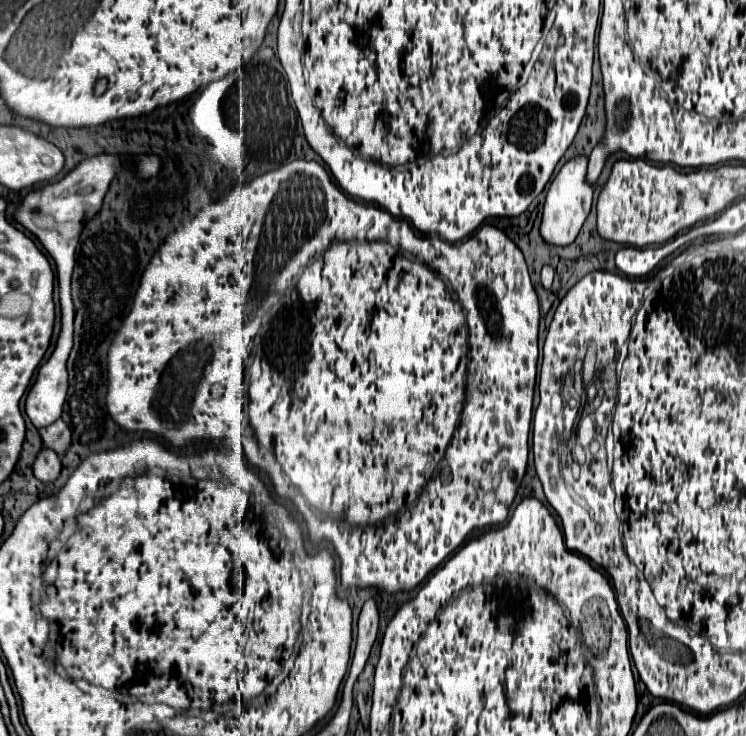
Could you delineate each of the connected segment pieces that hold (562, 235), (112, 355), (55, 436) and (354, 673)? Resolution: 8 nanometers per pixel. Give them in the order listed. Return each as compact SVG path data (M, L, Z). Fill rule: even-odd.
M586 155L572 157L568 163L562 165L560 173L550 183L546 203L544 203L542 227L540 227L544 241L548 241L552 245L570 245L576 239L580 227L584 225L584 221L592 209L592 197L594 197L594 185L588 185L588 181L586 181L586 169L588 169Z
M295 159L295 160L293 160L293 161L291 161L291 162L288 162L288 163L284 163L284 165L280 165L280 169L274 169L274 171L268 171L268 173L264 173L264 175L260 175L260 177L256 177L256 179L254 179L254 181L250 181L250 183L244 183L244 185L238 185L238 187L234 187L234 189L232 189L232 193L230 193L230 195L228 195L228 197L224 197L224 199L220 199L220 201L216 201L216 203L210 203L210 205L208 205L208 207L206 207L206 209L202 209L202 211L200 211L200 213L196 213L196 215L194 215L194 217L192 217L192 219L190 219L190 221L186 221L186 223L184 223L184 225L182 225L182 227L178 227L178 229L176 229L176 231L174 231L174 235L170 235L170 237L168 237L168 239L166 239L166 243L164 243L164 245L162 245L162 247L160 247L160 249L158 249L158 251L156 251L156 255L154 255L154 257L152 257L152 261L150 261L150 265L148 265L148 267L146 267L146 271L144 271L144 275L142 275L142 281L140 281L140 287L138 287L138 291L136 291L136 297L134 297L134 303L132 303L132 311L130 311L130 313L128 313L128 315L126 315L126 319L124 319L124 321L122 321L122 327L120 327L120 329L118 329L118 331L116 331L116 337L114 337L114 341L112 341L112 345L110 345L110 351L108 351L108 395L106 395L106 405L108 405L108 413L110 413L110 417L112 417L112 419L114 419L114 421L116 421L116 423L118 423L118 425L120 425L120 427L122 427L122 429L126 429L126 431L148 431L148 433L152 433L152 435L156 435L156 437L160 437L160 439L164 439L164 441L168 441L168 443L170 443L170 445L172 445L172 447L182 447L182 445L186 445L186 443L190 443L190 441L194 441L194 439L212 439L212 441L216 441L216 439L220 439L220 441L224 441L224 443L238 443L238 441L241 441L241 444L242 444L242 446L243 446L243 450L244 450L244 455L245 455L245 458L246 458L246 460L247 460L247 462L248 462L248 464L249 464L249 465L250 465L250 466L252 466L252 467L254 467L254 468L260 468L260 470L261 470L261 471L264 471L264 472L265 472L265 473L266 473L266 475L267 475L267 477L268 477L268 479L269 479L269 481L270 481L270 484L271 484L271 483L273 483L273 484L272 484L272 487L273 487L273 489L274 489L274 491L275 491L275 493L276 493L276 494L277 494L277 495L278 495L278 496L279 496L279 497L281 497L281 498L282 498L282 499L284 499L284 500L288 500L288 501L290 501L290 502L291 502L291 503L292 503L292 504L293 504L293 505L294 505L294 507L295 507L295 508L296 508L296 510L297 510L297 512L298 512L298 513L299 513L299 515L300 515L300 516L301 516L301 518L302 518L302 519L303 519L303 521L306 521L306 525L308 525L308 533L310 533L310 539L312 539L312 541L316 541L316 543L318 543L318 541L322 541L322 539L326 539L326 541L332 541L332 545L334 545L334 549L336 549L336 551L338 551L338 557L340 557L340 579L342 579L342 587L370 587L370 585L374 585L374 587L382 587L382 589L384 589L384 591L386 591L386 593L398 593L398 591L412 591L412 589L414 589L414 587L416 587L416 585L418 585L418 583L420 583L420 581L424 581L424 577L426 577L426 575L428 575L428 573L430 573L430 571L432 571L432 569L434 569L434 567L438 567L438 565L440 565L440 563L442 563L442 561L444 561L444 559L446 559L446 557L448 557L448 555L450 555L450 553L454 553L454 551L456 551L456 549L458 549L458 547L460 547L460 545L462 545L462 543L464 543L464 541L466 541L466 537L468 537L468 535L470 535L470 533L472 533L472 531L474 531L474 529L482 529L482 527L488 527L488 525L498 525L498 523L504 523L504 521L506 521L506 517L508 517L508 509L510 509L510 505L512 505L512 501L514 501L514 497L516 497L516 489L518 489L518 485L520 485L520 481L522 481L522 477L524 477L524 471L526 471L526 461L528 461L528 454L529 454L529 433L530 433L530 429L531 429L531 424L532 424L532 397L534 397L534 392L535 392L535 386L536 386L536 378L537 378L537 365L538 365L538 321L540 321L540 305L538 305L538 297L536 297L536 291L534 291L534 287L532 287L532 283L530 283L530 275L528 275L528 267L526 267L526 261L524 261L524 255L522 255L522 251L520 251L520 249L518 249L518 247L516 247L516 245L514 245L514 243L512 243L512 241L510 241L510 239L508 239L508 237L506 237L506 235L504 235L504 233L502 233L502 231L500 231L500 229L496 229L496 227L495 227L495 226L493 226L493 225L491 225L491 224L486 224L486 223L485 223L485 224L483 224L483 225L482 225L482 226L481 226L481 227L480 227L480 228L479 228L479 229L478 229L478 230L477 230L477 231L476 231L476 233L472 233L472 235L470 235L470 237L468 237L468 239L464 239L464 241L462 241L462 243L464 243L464 245L462 245L462 247L458 247L458 259L456 259L456 245L448 245L448 249L446 249L446 251L448 251L448 255L446 255L446 265L444 265L444 241L442 241L442 239L428 239L428 237L416 237L416 235L414 235L414 233L412 233L412 231L410 231L410 227L408 227L408 223L406 223L406 221L400 221L400 219L394 219L394 217L392 217L392 215L388 215L388 213L386 213L386 211L382 211L382 209L370 209L370 207L366 207L366 205L364 205L364 203L356 203L356 201L352 201L352 199L348 199L348 197L346 197L346 195L344 195L344 193L342 193L342 191L340 191L340 187L338 187L338 185L336 185L336 183L334 183L334 181L332 181L332 179L330 179L330 175L328 175L328 173L326 173L326 169L324 169L324 167L322 167L322 165L318 165L318 163L316 163L316 161L314 161L314 160L311 160L311 161L307 161L307 160L305 160L305 159ZM390 227L392 227L392 231L394 231L394 233L392 233L392 237L394 237L394 239L392 239L392 241L388 241L388 231L390 231ZM302 247L328 247L328 249L326 249L326 251L324 251L324 255L322 255L322 257L314 257L314 259L312 259L312 263L310 263L310 265L308 265L308 267L306 267L306 269L304 269L304 273L302 273L302 275L300 275L300 279L298 279L298 281L296 281L296 277L290 277L290 275L288 275L288 273L286 273L286 275L284 275L284 277L282 277L282 271L286 271L286 269L300 269L300 249L302 249ZM444 269L448 269L448 274L449 274L449 269L450 269L450 277L448 277L448 281L450 281L450 285L452 285L452 289L454 289L454 293L456 293L456 295L452 295L452 289L450 289L450 287L448 287L448 285L446 285L446 283L444 283L444 281L442 281L442 279L440 279L440 277L444 277ZM248 307L250 307L250 309L252 309L252 315L256 315L256 313L260 313L260 321L262 321L262 319L264 319L264 325L262 325L262 327L260 327L260 329L258 329L258 333L256 333L256 337L254 337L254 345L252 345L252 347L246 347L246 349L244 349L244 343L250 343L250 341L246 341L246 339L250 339L250 329L246 329L246 327L248 327L248 325L250 325L250 321L246 321L246 323L244 323L244 321L242 321L242 317L244 317L244 313L246 313L246 309L248 309ZM210 337L220 337L220 339L224 339L224 353L212 353L212 347L210 347ZM462 359L468 359L468 369L466 369L466 367L464 367L464 365L460 365L460 361L462 361ZM444 457L445 457L445 459L446 459L446 461L447 461L447 462L448 462L448 465L449 465L449 467L450 467L450 470L451 470L451 471L448 471L448 469L446 469L446 471L444 471L444 469L442 469L442 467L440 467L440 465L442 465L442 461L444 461ZM494 475L500 475L500 481L498 481L498 485L496 485L496 487L492 487L492 479L494 479ZM490 489L492 489L492 491L494 491L494 501L492 501L492 505L490 505L490 503L488 503L488 501L486 501L486 497L484 497L484 495L486 495L486 493L488 493L488 491L490 491Z
M58 419L58 421L54 421L52 425L40 429L40 435L42 435L44 447L54 449L60 457L64 455L64 451L66 451L68 445L70 445L70 429L68 429L68 425L66 425L62 419Z
M370 599L364 603L362 613L358 617L358 641L356 641L356 651L350 665L348 685L352 685L356 677L362 673L370 655L370 649L376 641L376 635L378 635L378 605L374 599Z

